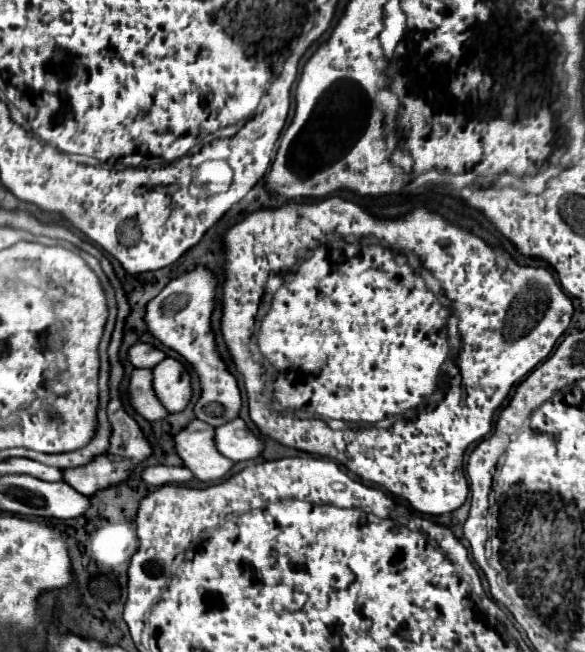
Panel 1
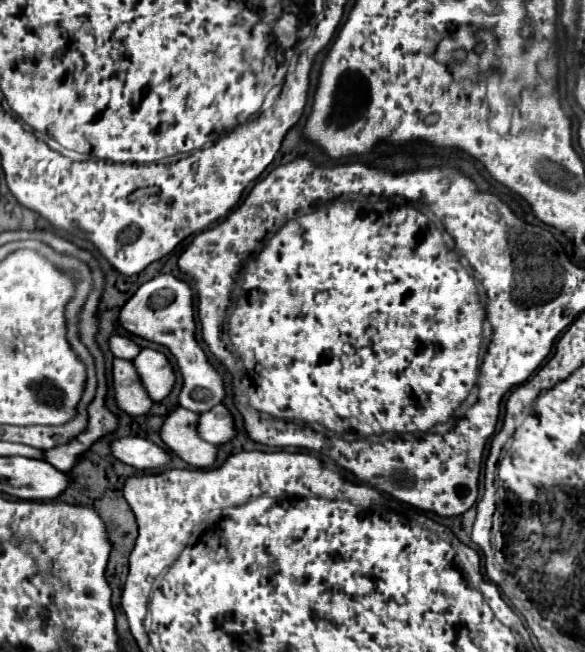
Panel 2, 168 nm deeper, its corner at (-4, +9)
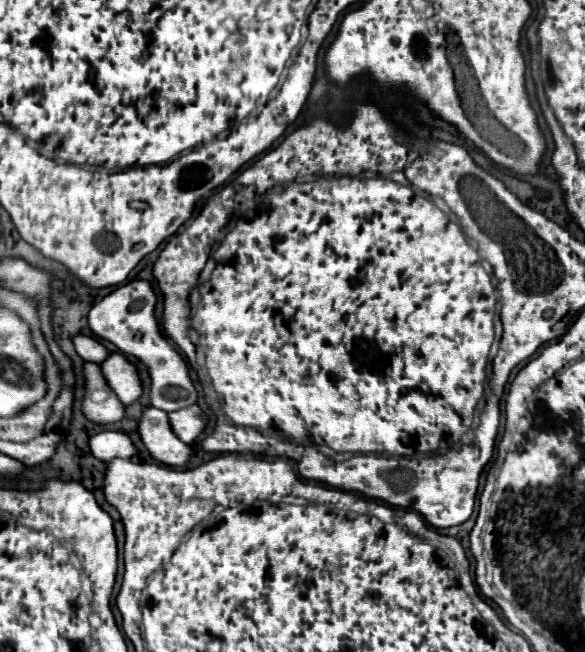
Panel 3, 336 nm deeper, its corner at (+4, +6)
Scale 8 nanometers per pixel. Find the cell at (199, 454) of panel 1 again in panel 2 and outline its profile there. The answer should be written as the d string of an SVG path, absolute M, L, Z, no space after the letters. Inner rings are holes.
M174 408L160 428L164 444L194 468L210 468L216 460L216 446L196 436L196 414L186 408Z

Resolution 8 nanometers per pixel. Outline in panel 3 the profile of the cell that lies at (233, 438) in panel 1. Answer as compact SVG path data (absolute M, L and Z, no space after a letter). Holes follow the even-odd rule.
M198 405L174 411L168 417L170 417L170 425L174 433L178 435L178 439L182 439L188 445L192 445L204 433L208 425L208 417Z

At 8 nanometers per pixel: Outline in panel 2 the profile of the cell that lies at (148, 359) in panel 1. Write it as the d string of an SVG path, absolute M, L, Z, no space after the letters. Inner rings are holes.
M112 334L108 338L108 346L116 358L124 358L124 360L132 360L132 356L138 356L140 352L140 348L130 338L118 336L118 334Z

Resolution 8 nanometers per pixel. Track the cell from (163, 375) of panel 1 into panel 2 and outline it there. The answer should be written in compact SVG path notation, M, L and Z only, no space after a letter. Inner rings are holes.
M144 348L144 352L140 352L132 360L132 364L136 368L140 382L144 384L144 390L154 402L164 400L170 394L174 386L174 372L168 358L162 352Z

